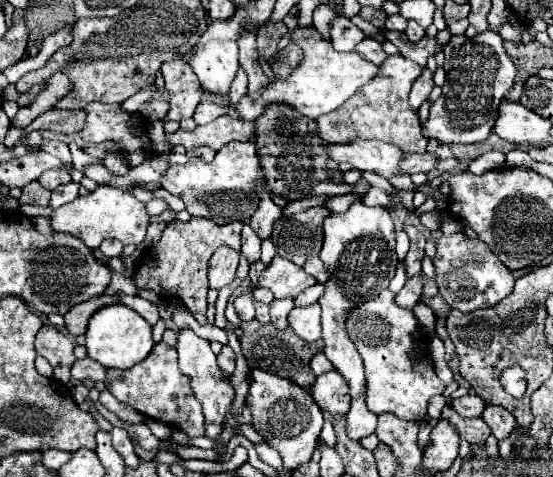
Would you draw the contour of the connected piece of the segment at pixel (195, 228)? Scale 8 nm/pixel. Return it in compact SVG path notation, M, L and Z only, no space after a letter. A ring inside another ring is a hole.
M190 218L188 222L170 222L154 248L142 252L134 284L156 292L162 300L176 300L188 308L188 312L206 324L206 294L208 294L208 260L216 248L228 246L240 250L240 230L242 222L230 222L218 226L208 218ZM146 256L146 258L144 258Z

